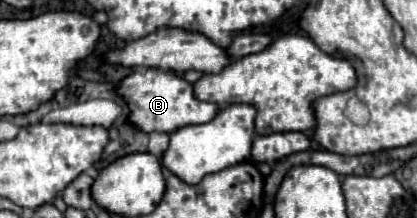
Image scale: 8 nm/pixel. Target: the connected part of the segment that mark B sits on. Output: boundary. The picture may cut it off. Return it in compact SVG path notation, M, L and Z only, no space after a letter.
M133 68L133 74L119 84L119 94L131 108L129 120L143 132L175 132L189 124L203 124L209 122L219 110L219 106L213 102L197 100L193 94L193 84L183 76L159 68Z

